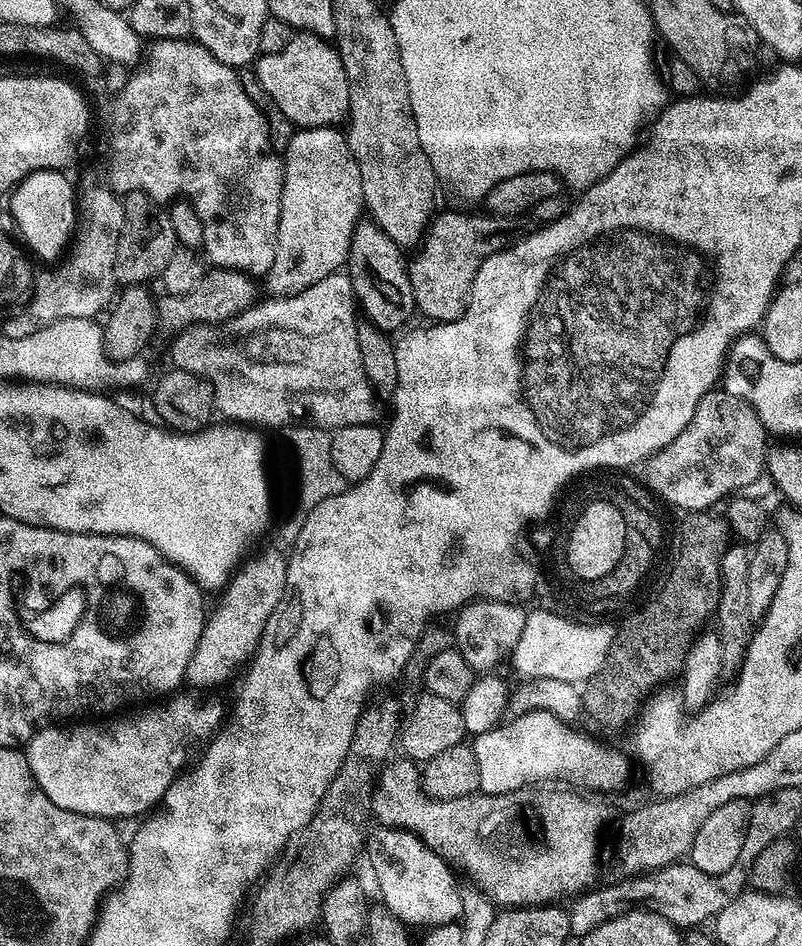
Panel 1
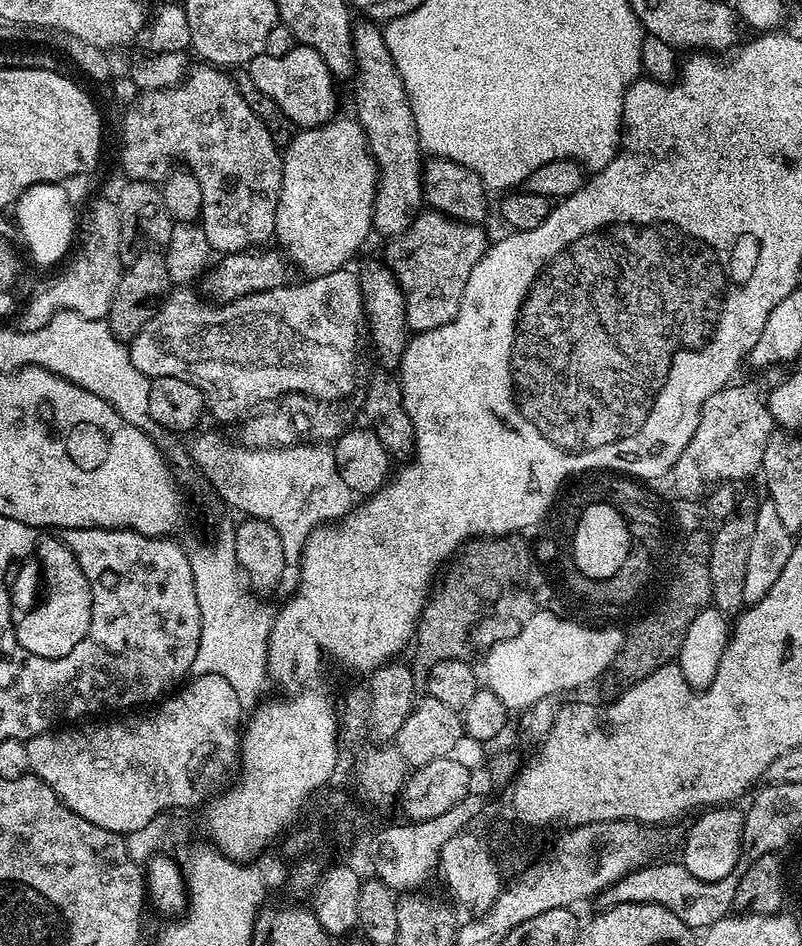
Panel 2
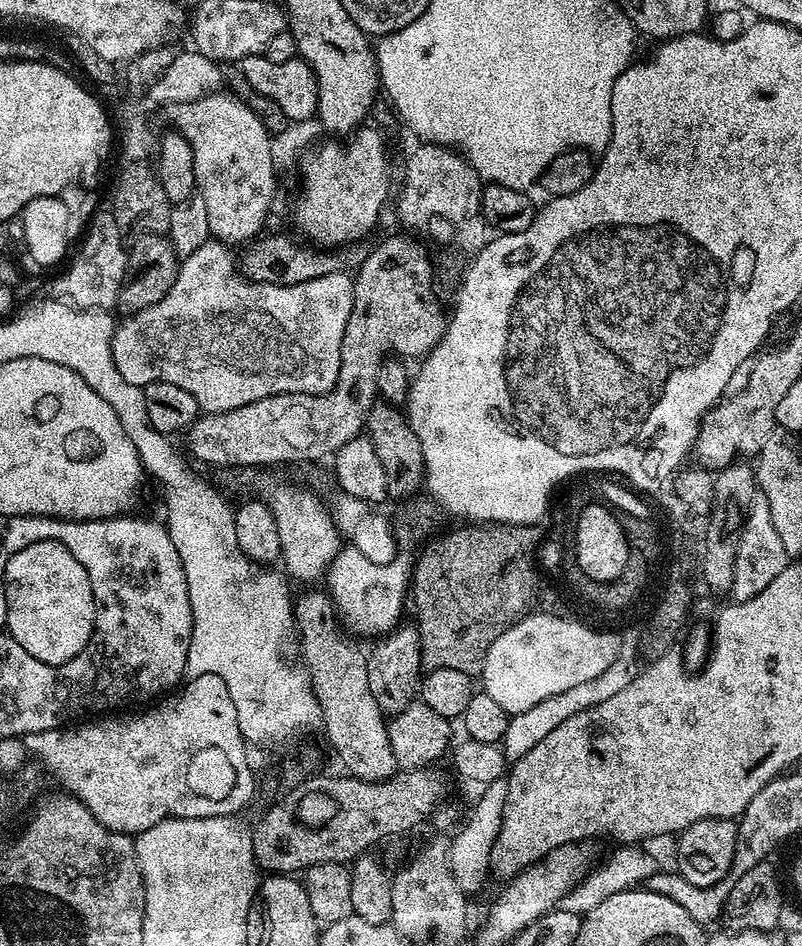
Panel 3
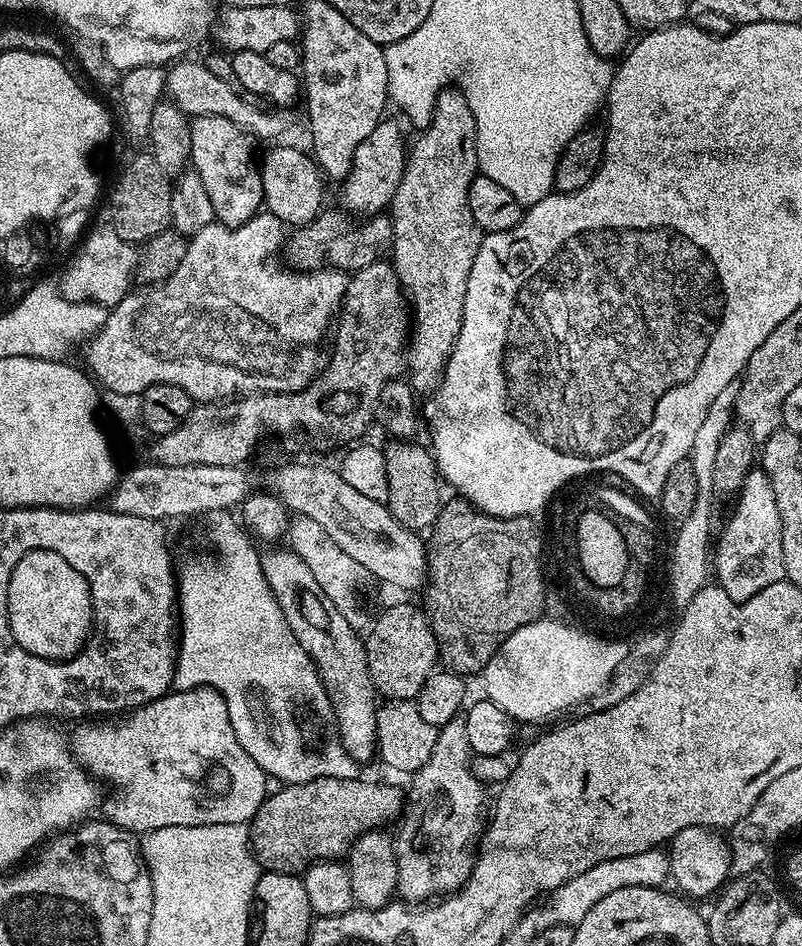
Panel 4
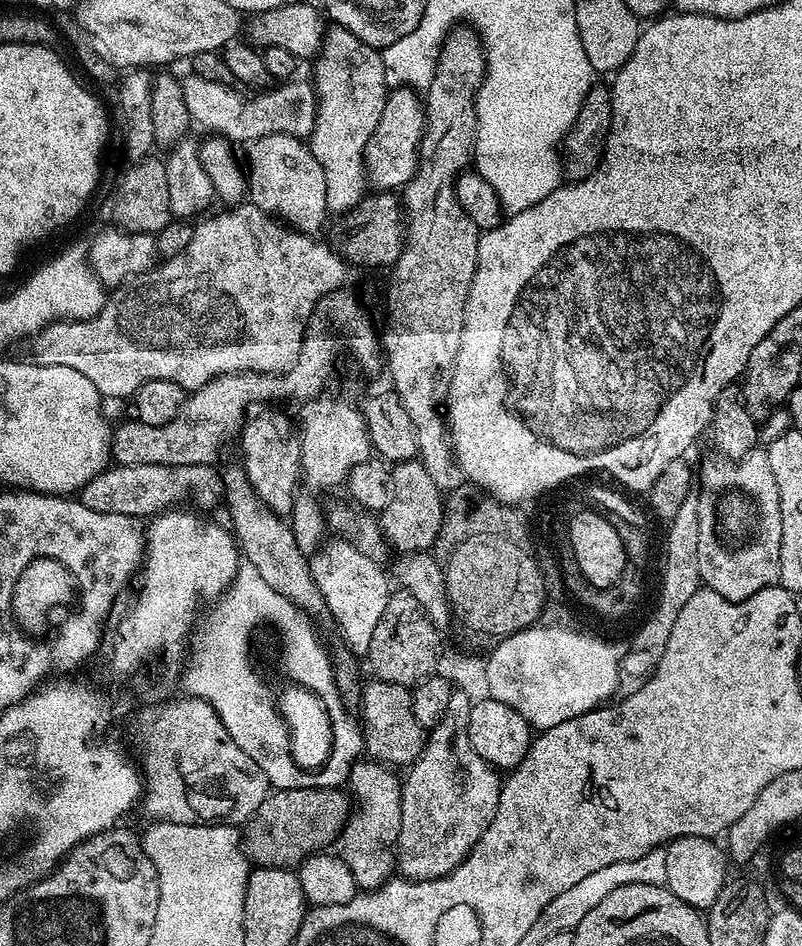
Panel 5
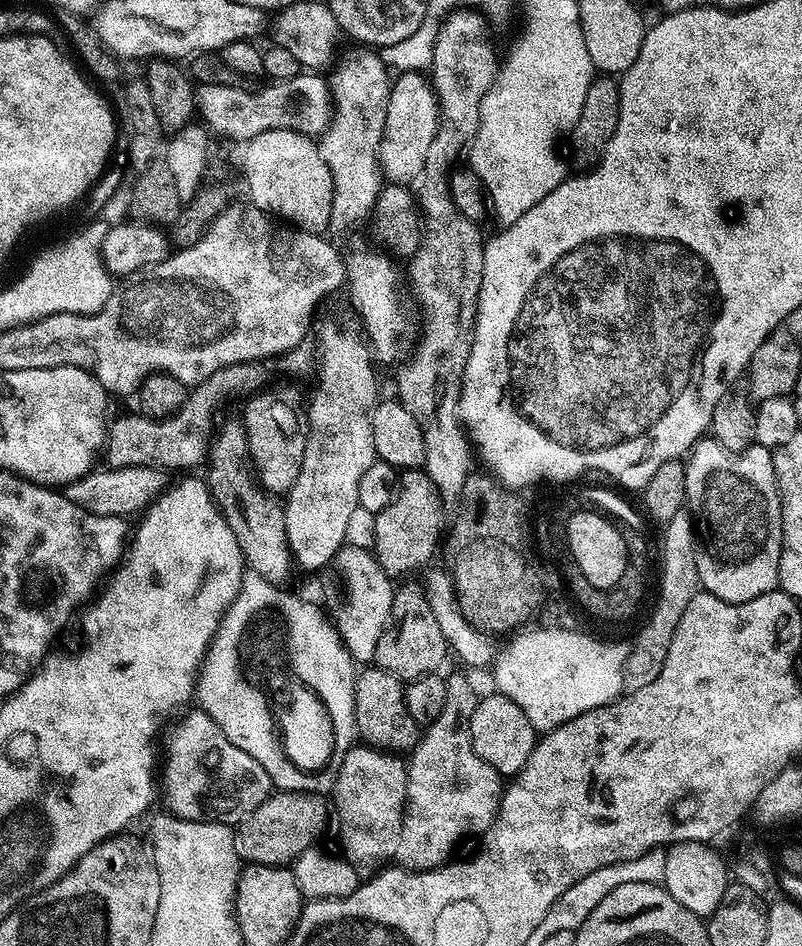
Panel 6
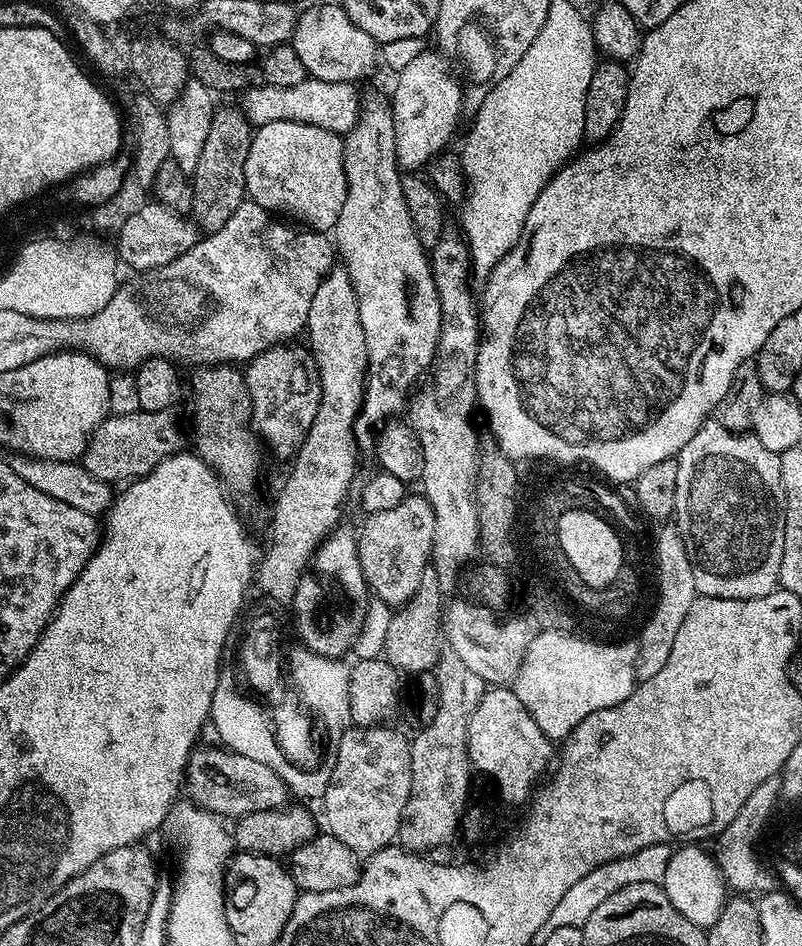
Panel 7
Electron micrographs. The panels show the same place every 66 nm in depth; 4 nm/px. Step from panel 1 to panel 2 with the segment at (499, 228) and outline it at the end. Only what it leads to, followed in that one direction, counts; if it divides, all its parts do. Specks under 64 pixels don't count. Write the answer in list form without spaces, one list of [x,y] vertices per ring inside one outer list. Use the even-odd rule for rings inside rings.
[[[424,210],[401,236],[387,241],[388,249],[382,260],[404,291],[406,318],[413,333],[451,324],[458,314],[470,270],[478,266],[490,243],[490,237],[482,229],[480,224],[465,224],[441,212]]]

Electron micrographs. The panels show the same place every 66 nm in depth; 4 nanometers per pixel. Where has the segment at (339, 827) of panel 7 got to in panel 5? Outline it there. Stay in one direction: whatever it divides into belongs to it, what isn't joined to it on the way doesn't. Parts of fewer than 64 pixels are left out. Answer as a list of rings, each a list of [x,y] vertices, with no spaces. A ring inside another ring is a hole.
[[[371,758],[353,763],[347,772],[347,791],[354,801],[355,811],[349,815],[339,834],[338,855],[346,862],[346,866],[350,866],[350,874],[354,874],[357,889],[380,888],[386,881],[393,879],[398,868],[396,843],[402,830],[402,780],[399,775],[396,777],[392,773],[395,771],[389,765]]]

